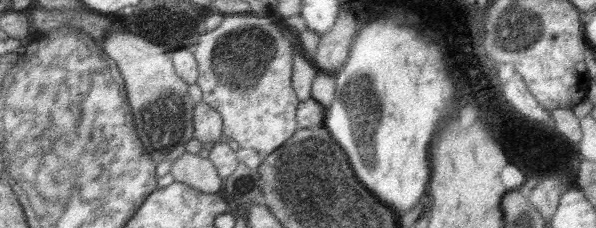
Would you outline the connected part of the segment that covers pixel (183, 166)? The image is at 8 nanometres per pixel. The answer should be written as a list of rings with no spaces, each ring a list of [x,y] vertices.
[[[184,153],[172,163],[170,177],[174,183],[188,185],[194,191],[206,195],[216,195],[222,187],[222,179],[218,177],[218,171],[212,167],[212,163],[208,159],[202,159],[198,155],[188,155],[188,153]]]

